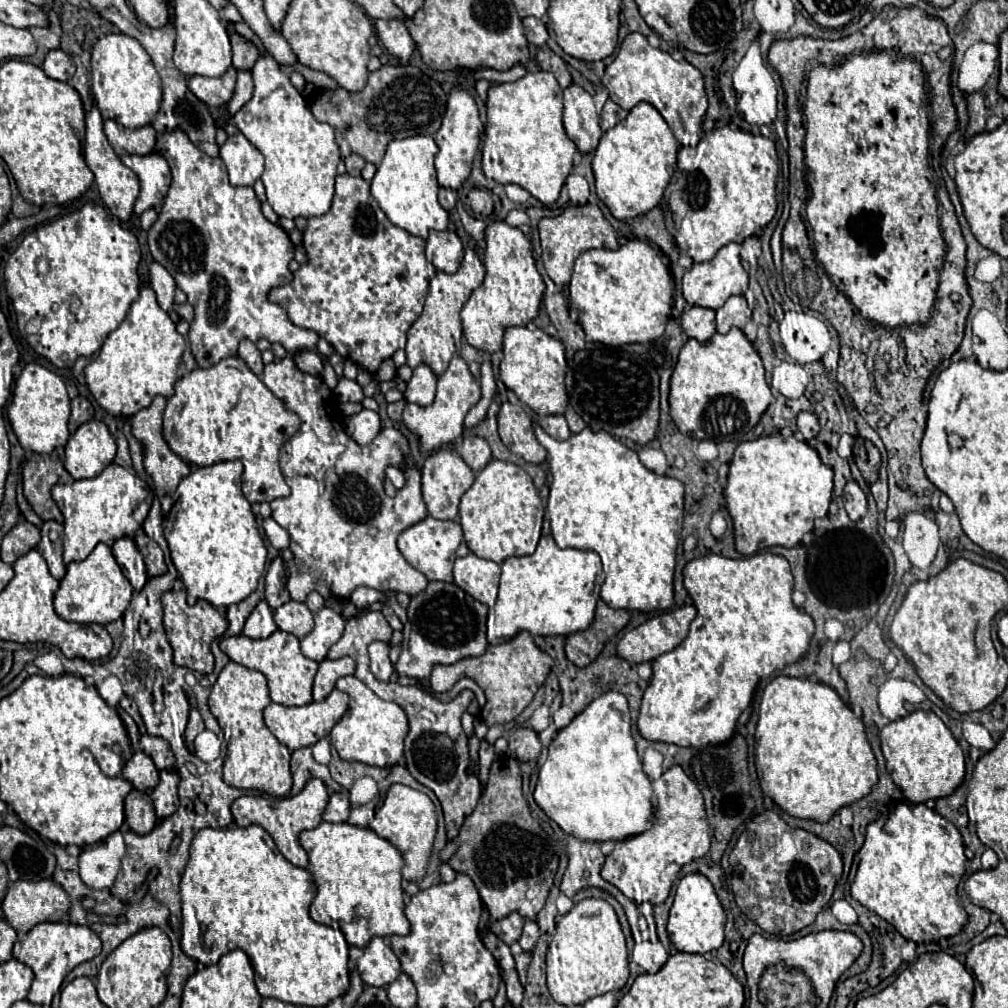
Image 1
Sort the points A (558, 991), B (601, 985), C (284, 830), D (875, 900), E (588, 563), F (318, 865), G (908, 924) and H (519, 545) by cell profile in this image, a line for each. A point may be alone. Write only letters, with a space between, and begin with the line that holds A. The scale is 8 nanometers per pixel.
A B
C
D G
E
F
H

